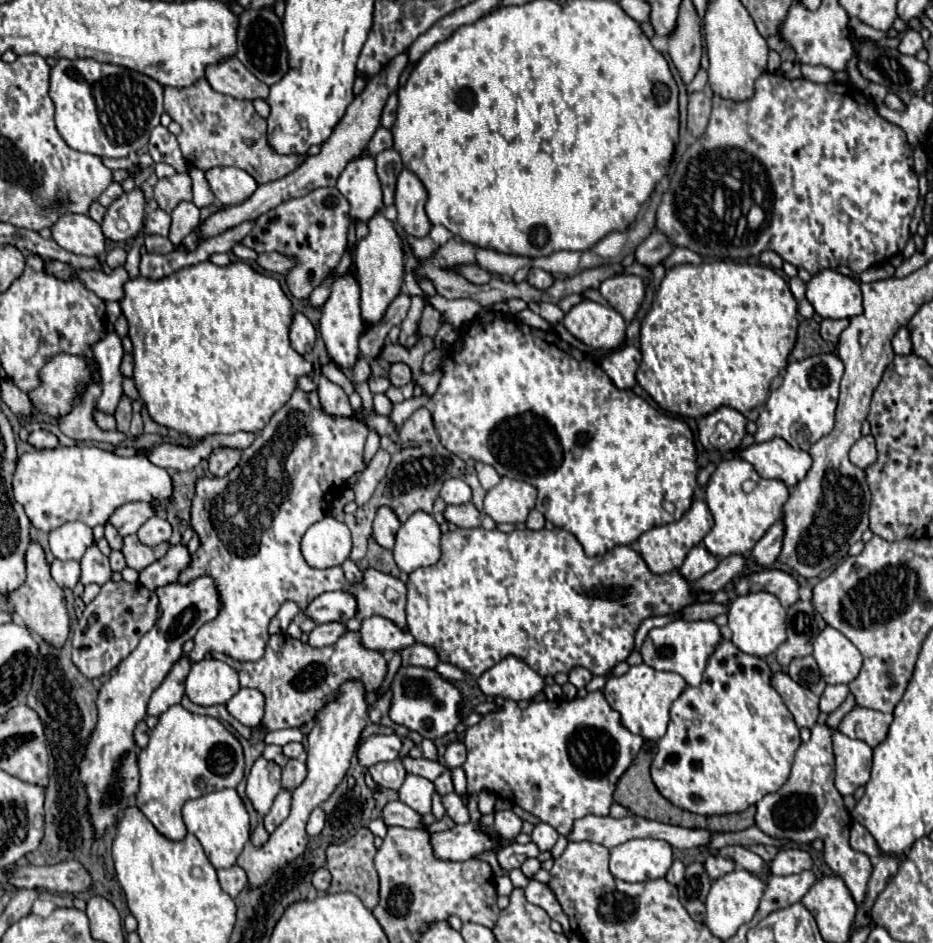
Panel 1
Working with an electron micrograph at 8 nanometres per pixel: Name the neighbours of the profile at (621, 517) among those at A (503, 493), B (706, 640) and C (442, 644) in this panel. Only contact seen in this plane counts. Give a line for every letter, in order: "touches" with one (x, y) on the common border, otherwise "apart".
A: touches (528, 483)
B: apart
C: touches (582, 544)

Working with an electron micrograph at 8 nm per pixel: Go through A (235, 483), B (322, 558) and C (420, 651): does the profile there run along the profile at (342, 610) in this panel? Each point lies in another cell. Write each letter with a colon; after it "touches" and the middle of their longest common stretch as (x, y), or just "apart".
A: touches (320, 595)
B: apart
C: apart

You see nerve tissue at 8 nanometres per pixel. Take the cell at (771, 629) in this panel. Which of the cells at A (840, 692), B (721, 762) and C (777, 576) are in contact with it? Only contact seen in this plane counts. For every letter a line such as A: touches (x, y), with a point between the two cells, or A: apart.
A: apart
B: touches (743, 651)
C: touches (774, 595)

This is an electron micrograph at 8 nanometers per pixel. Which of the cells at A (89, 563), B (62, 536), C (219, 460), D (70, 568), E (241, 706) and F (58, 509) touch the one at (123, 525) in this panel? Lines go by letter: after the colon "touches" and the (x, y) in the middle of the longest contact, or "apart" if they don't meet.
A: apart
B: apart
C: apart
D: apart
E: apart
F: touches (130, 502)

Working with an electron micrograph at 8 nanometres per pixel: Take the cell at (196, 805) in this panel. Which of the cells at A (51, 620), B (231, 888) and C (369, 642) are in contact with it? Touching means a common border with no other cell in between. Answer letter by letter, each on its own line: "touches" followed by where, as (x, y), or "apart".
A: apart
B: touches (226, 868)
C: apart

